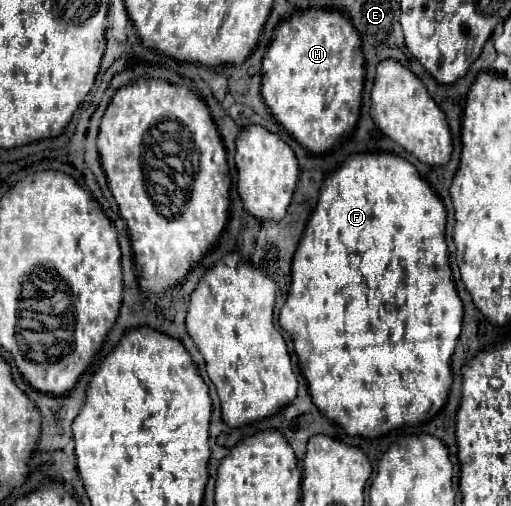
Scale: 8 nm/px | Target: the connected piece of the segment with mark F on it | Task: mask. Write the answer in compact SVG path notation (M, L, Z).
M388 152L376 154L352 154L336 172L332 172L320 190L318 204L306 224L304 236L298 244L298 250L292 260L292 286L286 304L280 310L280 326L294 336L294 350L300 360L300 368L308 380L312 402L320 408L320 412L330 418L332 422L340 424L348 436L362 436L362 438L380 438L400 426L420 424L442 410L448 400L448 392L452 386L452 368L450 360L460 336L462 328L462 300L456 294L452 284L452 272L448 264L446 240L444 240L444 226L446 226L446 210L430 188L430 184L420 178L418 170L404 158Z

